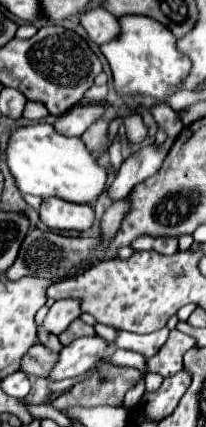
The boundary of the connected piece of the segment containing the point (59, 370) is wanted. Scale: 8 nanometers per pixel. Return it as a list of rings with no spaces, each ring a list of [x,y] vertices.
[[[99,336],[73,340],[69,346],[61,348],[59,358],[57,358],[55,366],[51,368],[47,380],[59,382],[65,378],[81,376],[83,372],[93,368],[103,358],[105,348],[107,348],[107,342]]]

